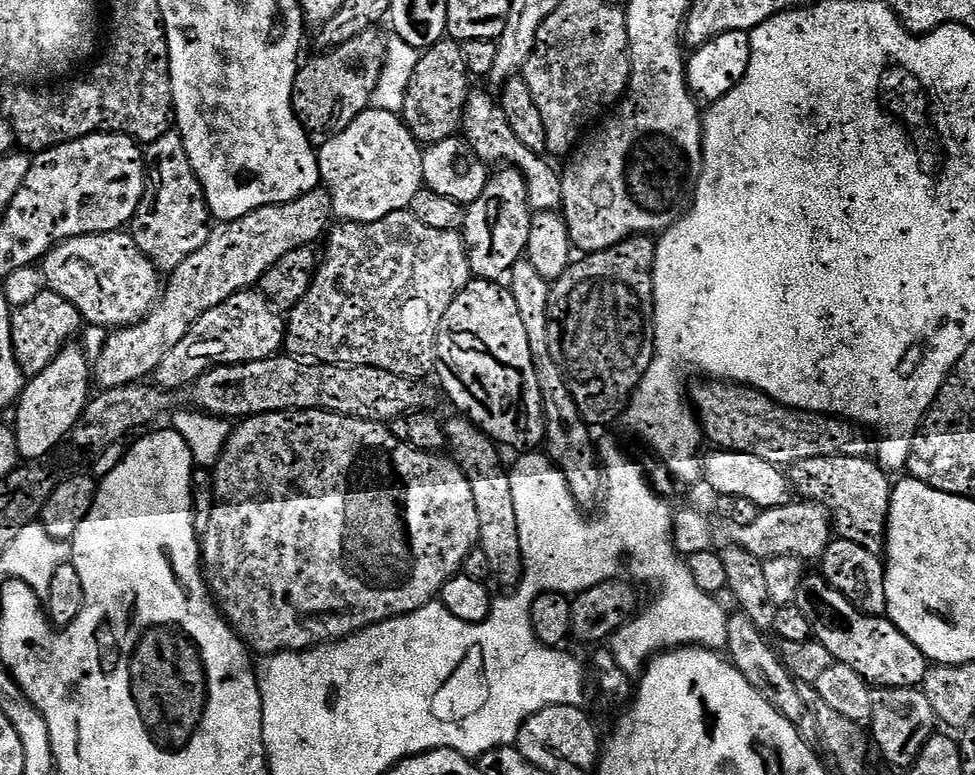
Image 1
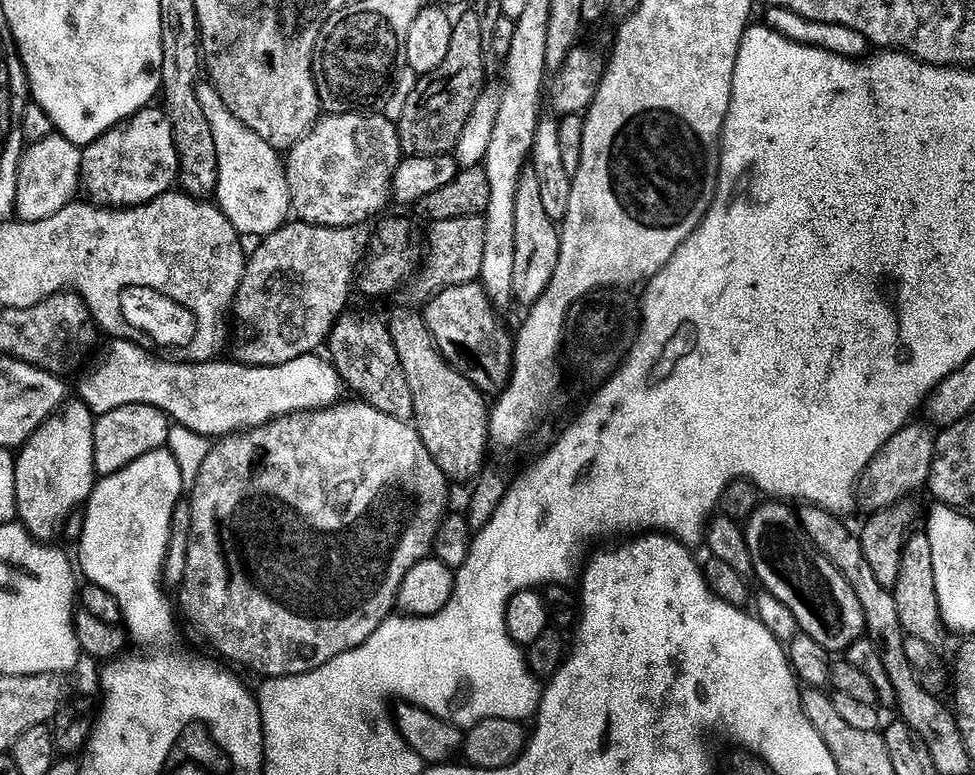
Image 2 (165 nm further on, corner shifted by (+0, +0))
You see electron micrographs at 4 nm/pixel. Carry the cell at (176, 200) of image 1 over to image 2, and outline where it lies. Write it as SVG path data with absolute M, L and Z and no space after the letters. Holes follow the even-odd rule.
M162 28L162 107L167 112L180 159L179 187L184 195L208 198L216 191L218 155L211 124L202 114L195 90L202 76L200 28Z

